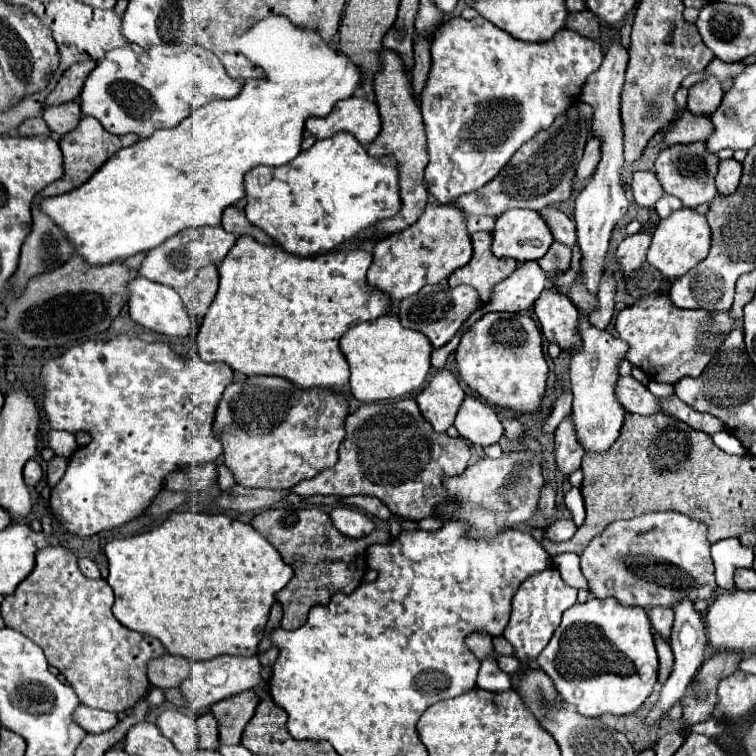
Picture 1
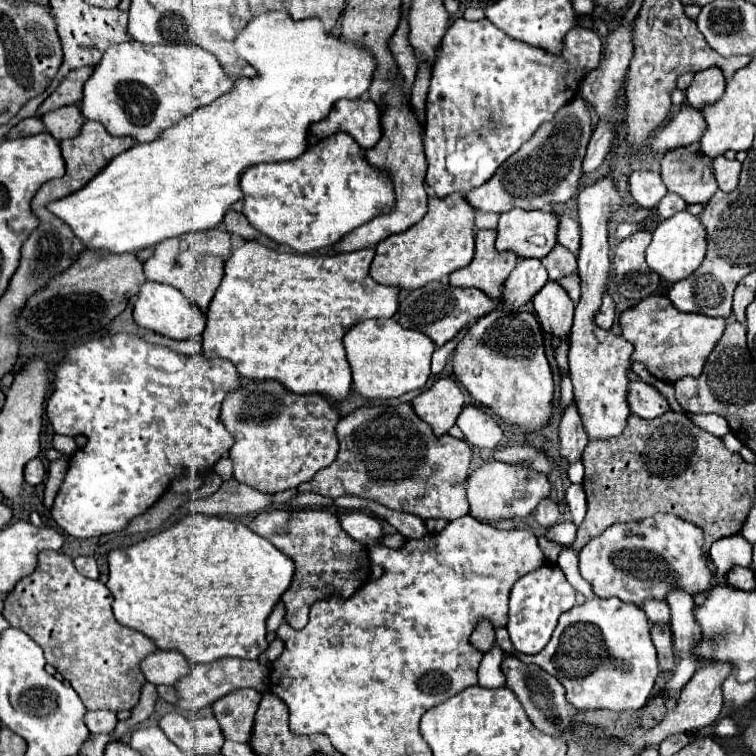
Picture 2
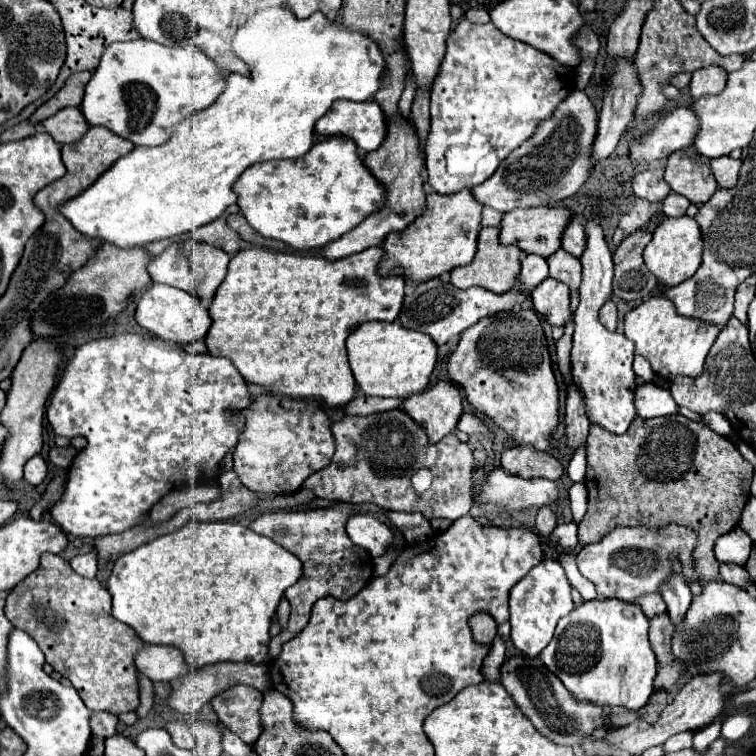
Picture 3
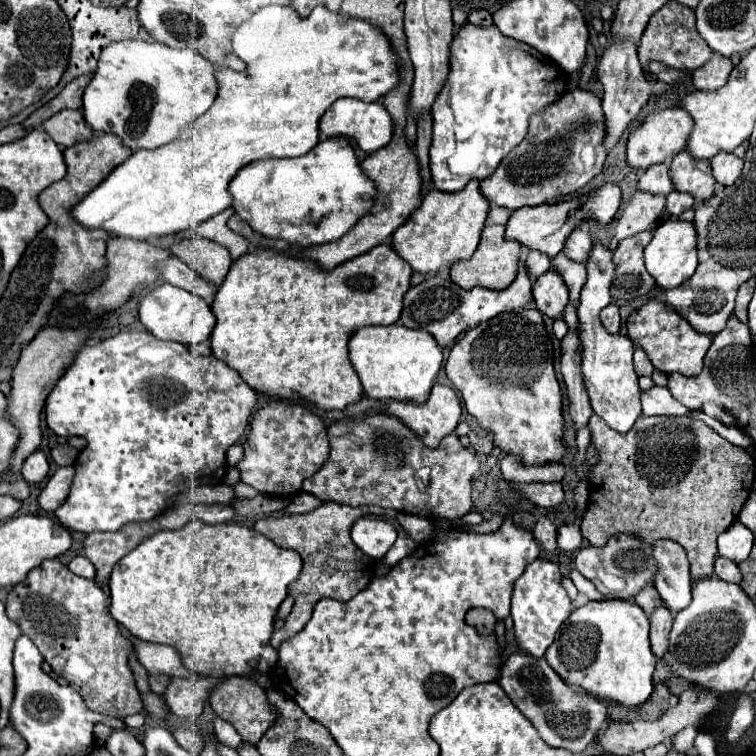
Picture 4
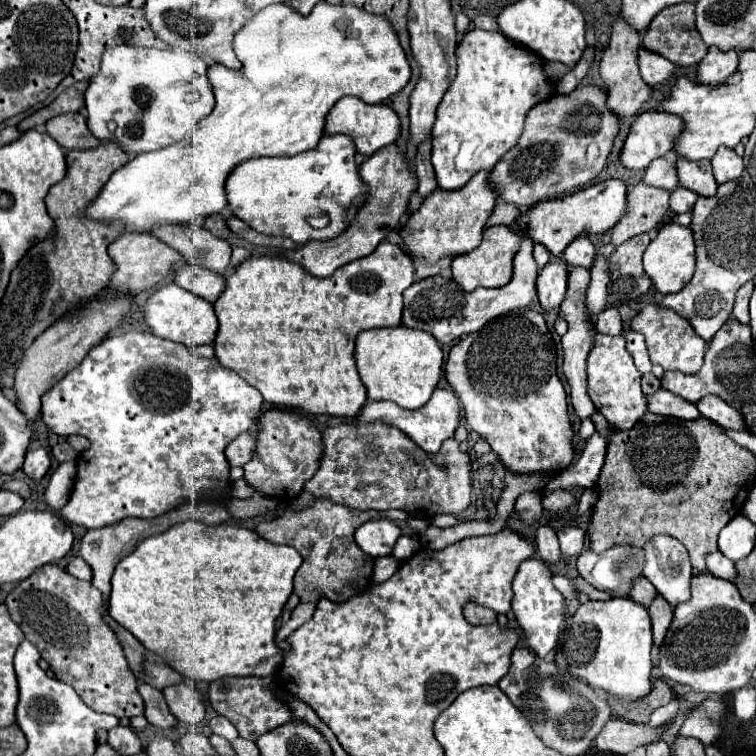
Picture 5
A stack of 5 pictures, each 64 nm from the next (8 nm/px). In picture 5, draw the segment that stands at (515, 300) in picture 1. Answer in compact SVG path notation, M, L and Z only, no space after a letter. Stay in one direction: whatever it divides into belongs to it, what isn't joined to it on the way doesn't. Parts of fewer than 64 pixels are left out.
M534 246L534 260L538 264L538 270L542 270L552 260L552 254L544 246Z

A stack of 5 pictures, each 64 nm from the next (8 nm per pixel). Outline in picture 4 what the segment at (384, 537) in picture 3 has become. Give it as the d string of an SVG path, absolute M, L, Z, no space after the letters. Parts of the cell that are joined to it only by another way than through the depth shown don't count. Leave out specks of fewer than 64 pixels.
M358 518L350 530L354 544L374 560L380 560L392 548L398 536L394 532L396 528L390 522L378 518Z

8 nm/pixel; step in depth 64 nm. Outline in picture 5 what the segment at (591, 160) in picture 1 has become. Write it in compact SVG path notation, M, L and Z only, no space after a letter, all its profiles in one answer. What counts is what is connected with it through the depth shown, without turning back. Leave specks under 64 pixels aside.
M616 18L614 26L612 26L610 44L604 50L602 60L600 60L600 78L602 78L604 86L606 86L606 96L608 96L606 104L614 112L614 116L620 120L620 124L634 118L642 110L642 106L648 102L648 98L650 98L650 94L654 90L640 76L638 48L640 48L638 34L634 34L634 30L628 30L628 26L622 22L622 18Z

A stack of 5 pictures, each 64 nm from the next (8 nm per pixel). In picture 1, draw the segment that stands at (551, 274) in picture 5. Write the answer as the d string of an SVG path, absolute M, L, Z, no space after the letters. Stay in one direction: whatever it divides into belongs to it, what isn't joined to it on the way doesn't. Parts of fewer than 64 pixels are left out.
M548 288L534 304L534 312L548 342L558 344L566 352L580 346L580 316L576 306L570 300L566 300L566 296L558 294L554 288Z

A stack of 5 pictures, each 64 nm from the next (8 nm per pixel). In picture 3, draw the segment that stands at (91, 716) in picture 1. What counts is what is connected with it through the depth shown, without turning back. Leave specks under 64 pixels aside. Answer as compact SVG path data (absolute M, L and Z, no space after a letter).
M94 712L92 718L90 718L92 734L100 736L100 738L114 736L116 734L116 724L118 724L118 718L110 712Z

